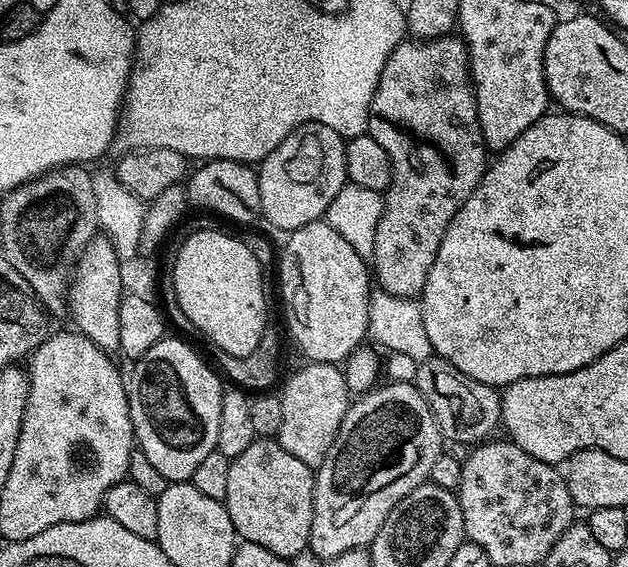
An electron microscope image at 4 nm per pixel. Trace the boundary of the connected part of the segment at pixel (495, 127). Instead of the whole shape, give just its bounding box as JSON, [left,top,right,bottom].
[459,25,553,151]

